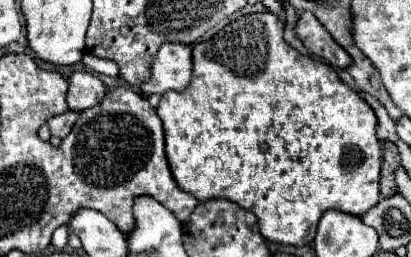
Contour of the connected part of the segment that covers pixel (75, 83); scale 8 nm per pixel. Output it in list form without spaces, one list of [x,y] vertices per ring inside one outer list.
[[[74,72],[68,78],[68,108],[82,112],[86,108],[92,108],[102,102],[106,94],[106,86],[88,72]]]

